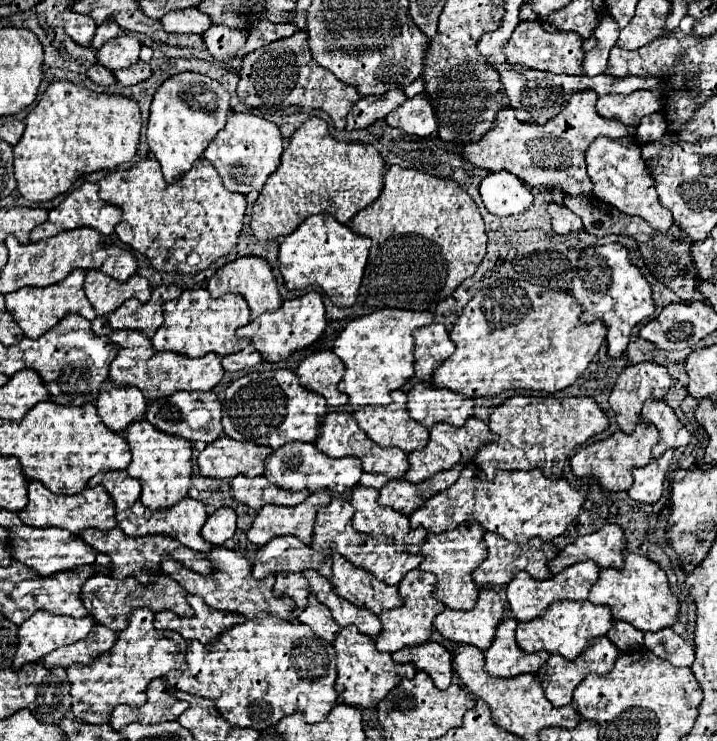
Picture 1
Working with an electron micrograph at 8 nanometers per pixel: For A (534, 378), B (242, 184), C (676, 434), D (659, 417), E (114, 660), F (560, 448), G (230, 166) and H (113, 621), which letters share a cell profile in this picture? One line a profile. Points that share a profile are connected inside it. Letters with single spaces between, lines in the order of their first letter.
A
B G
C D
E
F
H

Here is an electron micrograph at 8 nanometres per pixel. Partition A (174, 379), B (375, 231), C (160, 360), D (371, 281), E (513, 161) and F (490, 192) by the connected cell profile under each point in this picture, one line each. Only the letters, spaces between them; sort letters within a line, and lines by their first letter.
A C
B D
E
F

